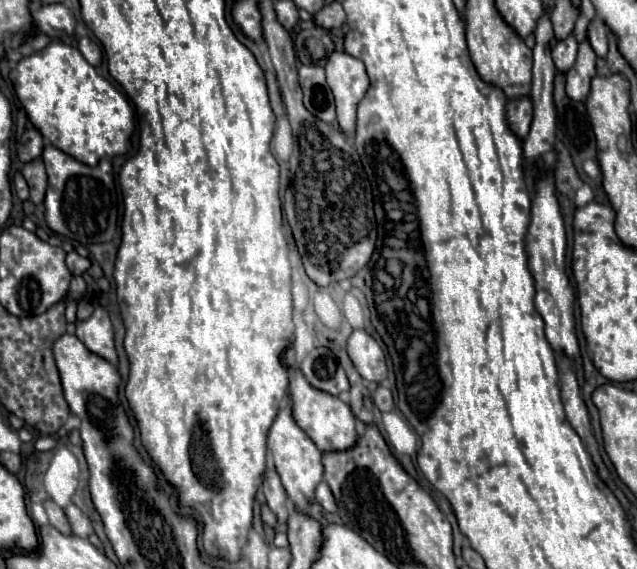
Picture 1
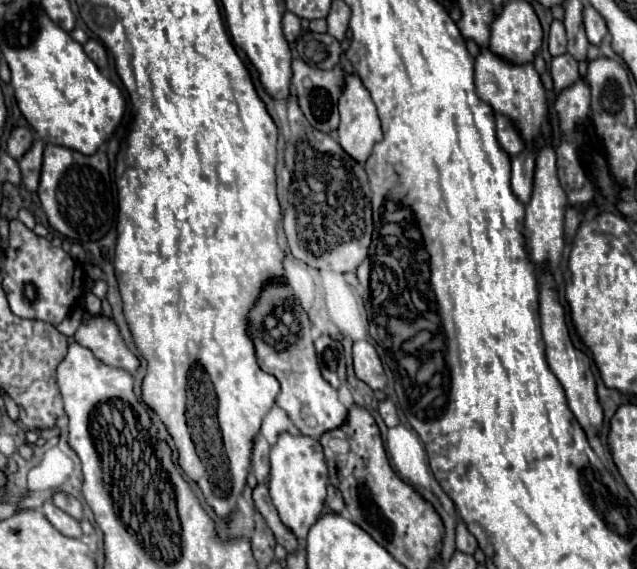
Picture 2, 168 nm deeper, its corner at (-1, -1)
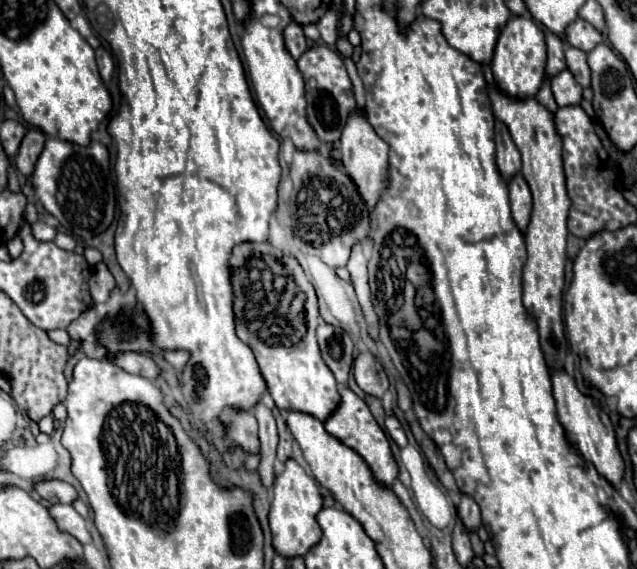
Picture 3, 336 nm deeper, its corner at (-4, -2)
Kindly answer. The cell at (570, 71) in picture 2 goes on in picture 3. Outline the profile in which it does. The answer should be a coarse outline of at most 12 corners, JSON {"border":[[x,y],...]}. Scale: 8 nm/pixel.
{"border":[[568,69],[552,79],[560,107],[582,101],[582,85]]}

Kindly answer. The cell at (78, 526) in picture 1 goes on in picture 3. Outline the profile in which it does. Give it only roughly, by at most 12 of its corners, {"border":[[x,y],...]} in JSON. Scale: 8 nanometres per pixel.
{"border":[[40,481],[36,493],[48,503],[72,505],[78,493],[64,481]]}

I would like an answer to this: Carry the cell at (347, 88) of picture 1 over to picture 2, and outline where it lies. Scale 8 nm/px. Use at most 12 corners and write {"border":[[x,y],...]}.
{"border":[[357,74],[339,98],[339,142],[365,164],[381,122]]}

